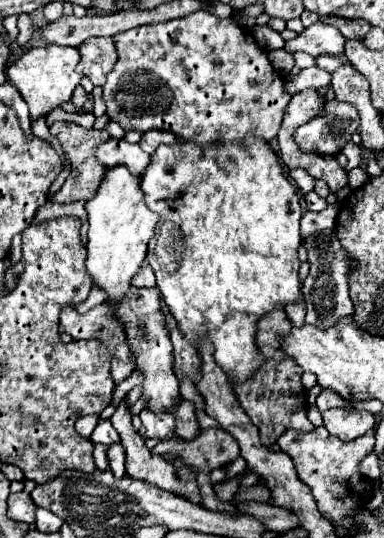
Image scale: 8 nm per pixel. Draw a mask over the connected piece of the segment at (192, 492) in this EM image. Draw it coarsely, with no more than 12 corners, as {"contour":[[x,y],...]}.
{"contour":[[125,402],[111,416],[129,476],[199,504],[197,482],[177,480],[131,426]]}

